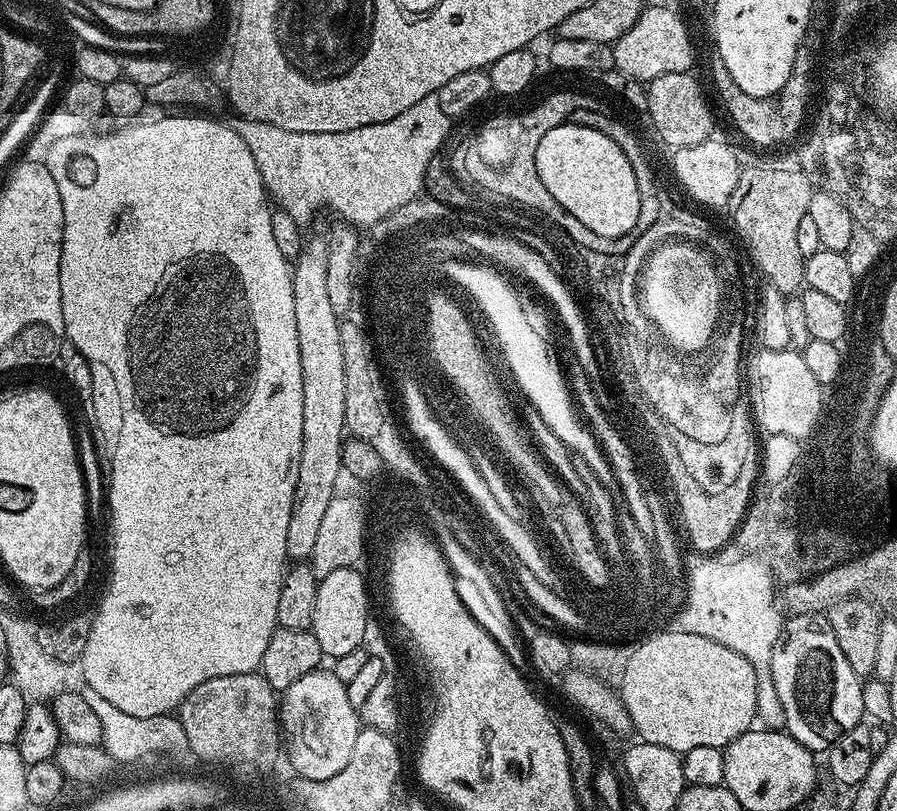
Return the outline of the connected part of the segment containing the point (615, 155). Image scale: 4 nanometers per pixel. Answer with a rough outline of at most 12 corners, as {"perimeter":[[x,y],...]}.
{"perimeter":[[605,134],[538,142],[550,194],[595,234],[635,228],[638,182]]}

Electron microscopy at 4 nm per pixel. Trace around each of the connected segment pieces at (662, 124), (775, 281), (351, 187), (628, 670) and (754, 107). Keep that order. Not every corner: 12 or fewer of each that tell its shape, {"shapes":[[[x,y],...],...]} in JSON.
{"shapes":[[[691,71],[647,81],[646,116],[669,149],[713,135]],[[741,167],[726,209],[767,283],[799,293],[811,179]],[[437,95],[358,130],[234,127],[299,225],[368,230],[421,195]],[[653,631],[618,676],[631,731],[681,754],[756,720],[754,668]],[[797,47],[777,96],[754,96],[710,54],[714,86],[748,141],[774,146],[797,134],[809,92],[808,54]]]}

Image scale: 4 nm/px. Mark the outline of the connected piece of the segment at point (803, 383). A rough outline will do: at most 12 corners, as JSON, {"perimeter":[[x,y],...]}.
{"perimeter":[[791,347],[748,356],[761,433],[807,441],[825,389]]}

